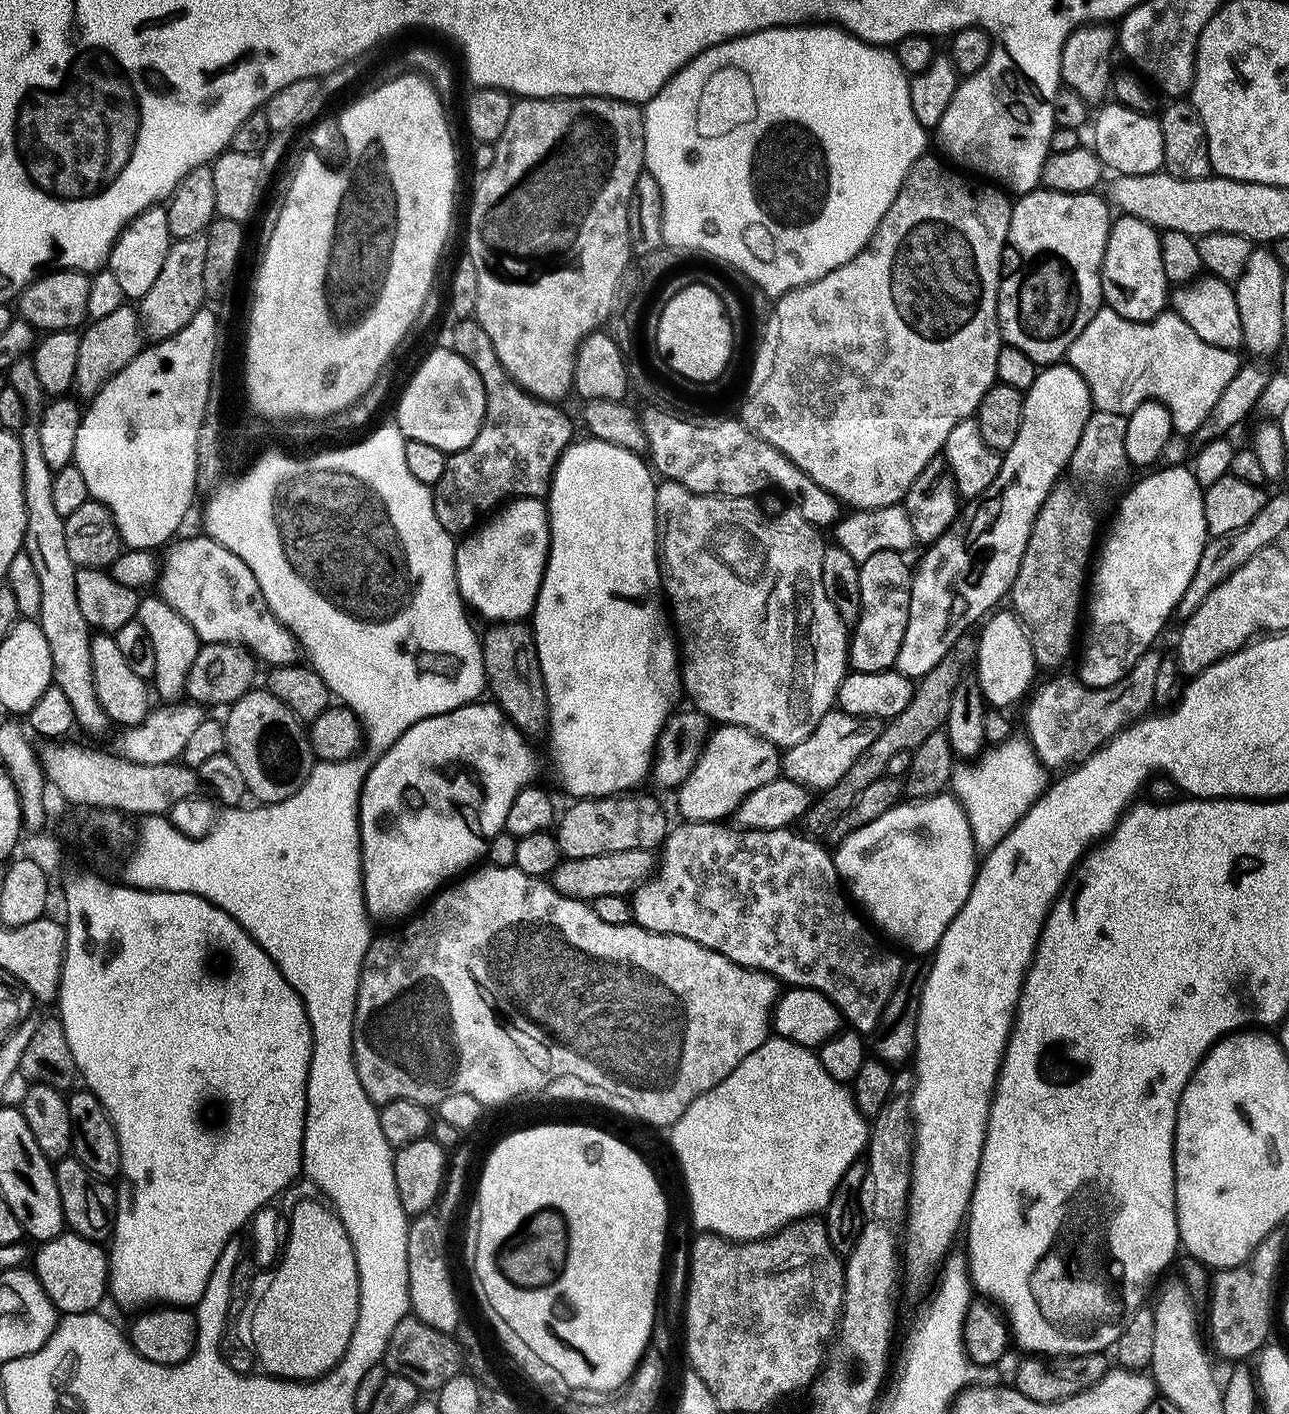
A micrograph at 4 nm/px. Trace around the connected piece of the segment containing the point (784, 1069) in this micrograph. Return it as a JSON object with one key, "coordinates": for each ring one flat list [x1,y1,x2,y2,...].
{"coordinates":[[769,1038,765,1040,762,1046,758,1046,758,1050,754,1050,746,1058,742,1058,742,1062,730,1073,729,1076,725,1078,722,1082,718,1082,718,1086,711,1088,706,1094,702,1094,698,1098,694,1098,694,1102,690,1102,690,1106,686,1106,686,1110,678,1118,678,1122,674,1122,670,1129,670,1142,676,1145,676,1148,679,1149,680,1157,683,1159,684,1168,687,1169,687,1175,685,1180,687,1180,688,1185,691,1185,692,1199,689,1200,693,1204,695,1209,696,1220,700,1221,700,1224,706,1228,709,1233,719,1234,724,1237,724,1239,729,1239,737,1243,745,1243,749,1240,760,1240,767,1239,768,1236,773,1235,774,1233,781,1231,786,1228,788,1225,791,1225,793,1222,811,1217,810,1214,814,1214,818,1211,820,1213,825,1211,828,1207,828,1204,832,1200,832,1194,839,1188,841,1181,844,1178,846,1170,854,1163,857,1163,861,1159,862,1153,866,1148,866,1137,869,1135,870,1128,866,1123,866,1117,863,1116,859,1110,856,1109,856,1102,851,1091,848,1092,841,1081,830,1078,830,1074,826,1074,826,1070,820,1064,819,1055,811,1048,803,1048,801,1044,795,1044,789,1040,781,1040,779,1038]]}

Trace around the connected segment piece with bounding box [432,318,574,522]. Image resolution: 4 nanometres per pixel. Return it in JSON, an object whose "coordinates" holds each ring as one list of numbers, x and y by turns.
{"coordinates":[[453,319,451,323,449,328,441,330,439,347,450,349,472,364,472,369,482,378,488,401,478,438,474,438,474,442,461,452,448,456,446,470,434,486,432,501,438,518,445,522,464,520,468,512,475,508,488,508,496,500,543,497,551,485,561,454,574,440,572,420,560,406,545,407,505,375,496,358,494,342,490,342,490,334,482,330,479,320]]}

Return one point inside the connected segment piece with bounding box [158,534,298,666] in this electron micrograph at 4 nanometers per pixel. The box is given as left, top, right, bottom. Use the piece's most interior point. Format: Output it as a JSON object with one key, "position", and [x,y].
{"position":[211,587]}

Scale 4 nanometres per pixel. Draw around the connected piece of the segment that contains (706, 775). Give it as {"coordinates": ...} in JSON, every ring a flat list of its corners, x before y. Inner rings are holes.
{"coordinates":[[720,724,709,735,696,765,680,783,680,812,685,821,723,821,731,817,741,802,758,786,777,779,782,772,782,752,776,745,736,724]]}

